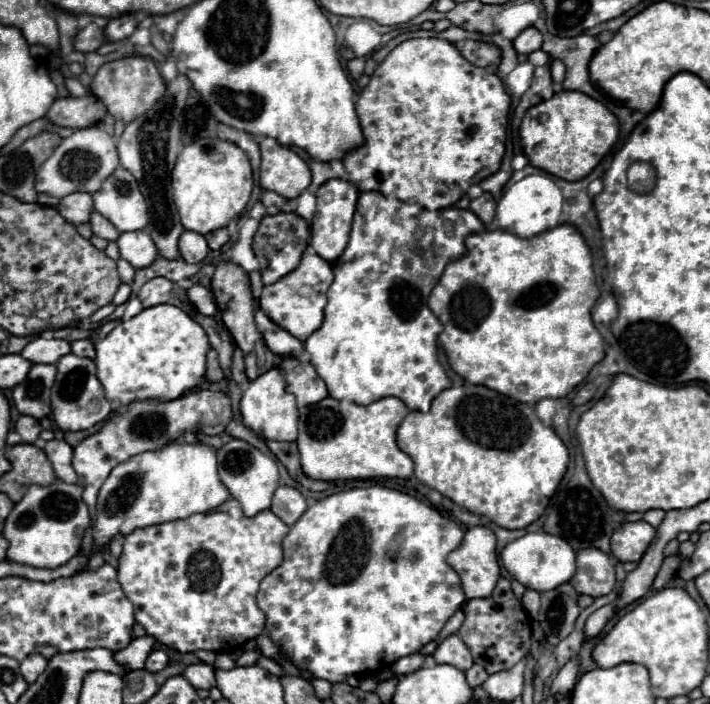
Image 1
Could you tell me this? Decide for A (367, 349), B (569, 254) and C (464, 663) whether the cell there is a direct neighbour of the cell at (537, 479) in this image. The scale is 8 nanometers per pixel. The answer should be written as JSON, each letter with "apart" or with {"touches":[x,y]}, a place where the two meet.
{"A":{"touches":[430,402]},"B":{"touches":[499,392]},"C":"apart"}

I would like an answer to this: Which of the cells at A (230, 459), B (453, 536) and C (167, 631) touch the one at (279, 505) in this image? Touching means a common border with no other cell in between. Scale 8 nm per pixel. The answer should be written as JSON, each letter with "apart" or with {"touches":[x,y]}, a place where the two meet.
{"A":{"touches":[272,496]},"B":{"touches":[300,516]},"C":{"touches":[279,517]}}

